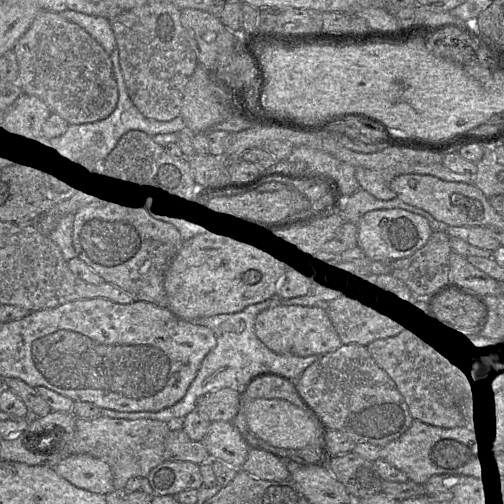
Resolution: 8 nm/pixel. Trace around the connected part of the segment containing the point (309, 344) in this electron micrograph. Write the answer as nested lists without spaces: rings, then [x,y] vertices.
[[[277,305],[261,311],[254,320],[256,337],[271,351],[300,357],[323,355],[338,349],[342,342],[327,313],[321,307]]]

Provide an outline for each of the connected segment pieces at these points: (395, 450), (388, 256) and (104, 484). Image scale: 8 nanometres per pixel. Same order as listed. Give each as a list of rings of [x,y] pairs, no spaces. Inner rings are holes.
[[[413,419],[410,427],[398,438],[380,448],[380,458],[404,472],[408,480],[424,484],[433,475],[463,475],[473,479],[490,478],[499,473],[498,467],[490,458],[490,453],[484,447],[484,442],[471,427],[458,426],[442,428],[420,420]]]
[[[400,208],[369,211],[360,218],[357,227],[358,247],[372,260],[380,261],[394,261],[413,255],[433,233],[425,217]]]
[[[66,455],[54,469],[77,488],[103,496],[115,490],[109,465],[91,455]]]

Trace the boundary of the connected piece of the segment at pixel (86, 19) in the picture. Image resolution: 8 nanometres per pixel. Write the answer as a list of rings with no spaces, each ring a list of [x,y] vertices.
[[[74,10],[63,11],[60,15],[85,29],[109,55],[117,49],[116,38],[108,19]]]

